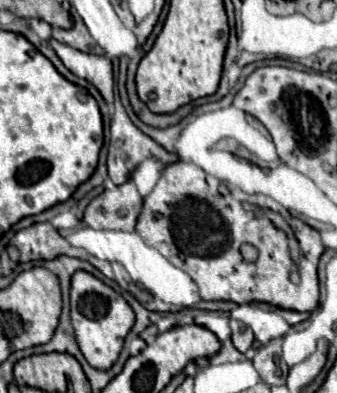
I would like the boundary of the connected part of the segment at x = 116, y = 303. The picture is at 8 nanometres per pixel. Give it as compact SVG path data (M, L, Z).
M76 271L72 275L72 287L70 287L70 313L72 313L72 327L76 331L76 341L86 361L96 369L110 369L122 351L124 337L134 325L132 307L126 303L122 295L104 285L92 273Z

